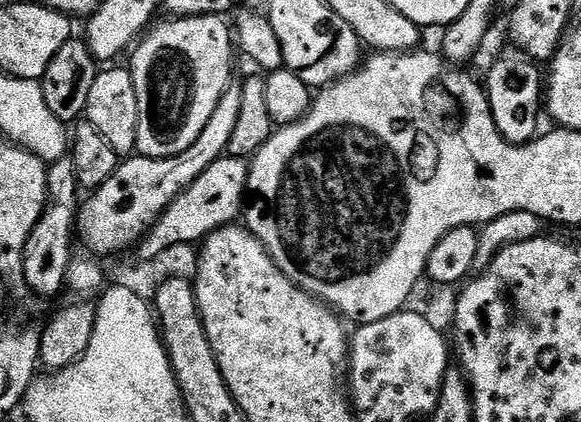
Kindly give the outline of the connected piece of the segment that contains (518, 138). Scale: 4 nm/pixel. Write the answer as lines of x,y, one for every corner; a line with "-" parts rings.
508,47
501,58
489,69
489,78
484,78
483,88
489,94
489,106
495,119
495,127
513,145
526,145
538,136
537,124
543,117
543,69
538,62
527,56
522,49

